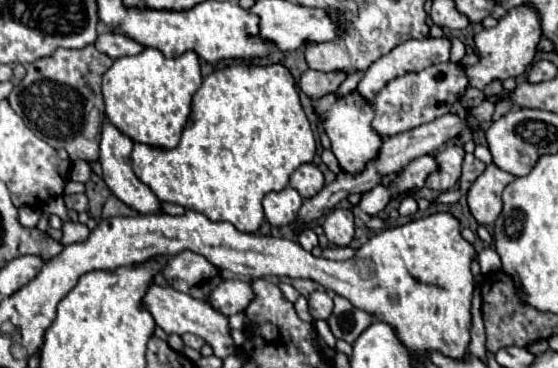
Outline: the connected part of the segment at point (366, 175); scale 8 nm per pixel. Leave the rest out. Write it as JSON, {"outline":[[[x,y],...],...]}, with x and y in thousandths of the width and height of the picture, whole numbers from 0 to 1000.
{"outline":[[[797,310],[794,321],[783,321],[776,332],[765,332],[758,342],[747,342],[740,353],[729,353],[722,364],[711,364],[711,370],[701,370],[701,375],[690,375],[683,402],[679,402],[679,418],[672,435],[665,435],[661,446],[654,446],[654,457],[640,473],[625,473],[625,467],[611,467],[600,495],[579,505],[579,516],[557,538],[550,538],[536,571],[536,592],[532,592],[532,630],[547,614],[547,609],[557,609],[565,603],[568,592],[590,582],[590,571],[597,571],[611,543],[618,543],[625,527],[636,527],[636,522],[658,522],[665,511],[672,511],[676,500],[683,500],[683,484],[686,478],[697,478],[697,473],[708,473],[715,467],[722,451],[729,451],[729,440],[751,429],[751,424],[762,424],[769,413],[780,413],[787,402],[794,402],[805,380],[819,375],[826,359],[826,321],[815,315],[815,310]]]}

